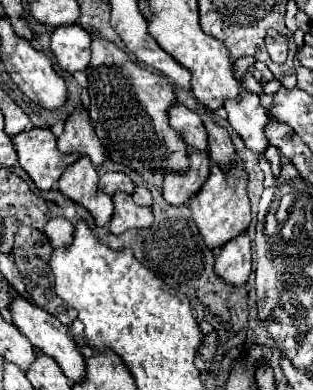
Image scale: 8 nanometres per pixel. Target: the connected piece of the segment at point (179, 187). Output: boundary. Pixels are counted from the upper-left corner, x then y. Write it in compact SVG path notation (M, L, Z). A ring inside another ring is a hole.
M191 152L189 154L191 168L185 174L167 174L163 180L163 198L167 204L179 206L189 204L191 196L195 196L205 180L209 178L209 154L207 152Z

